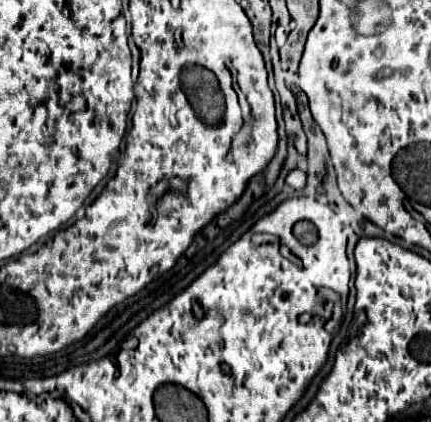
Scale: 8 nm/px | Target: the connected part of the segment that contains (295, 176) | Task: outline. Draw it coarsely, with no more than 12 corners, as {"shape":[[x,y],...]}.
{"shape":[[293,169],[285,183],[293,189],[305,187],[305,173]]}

